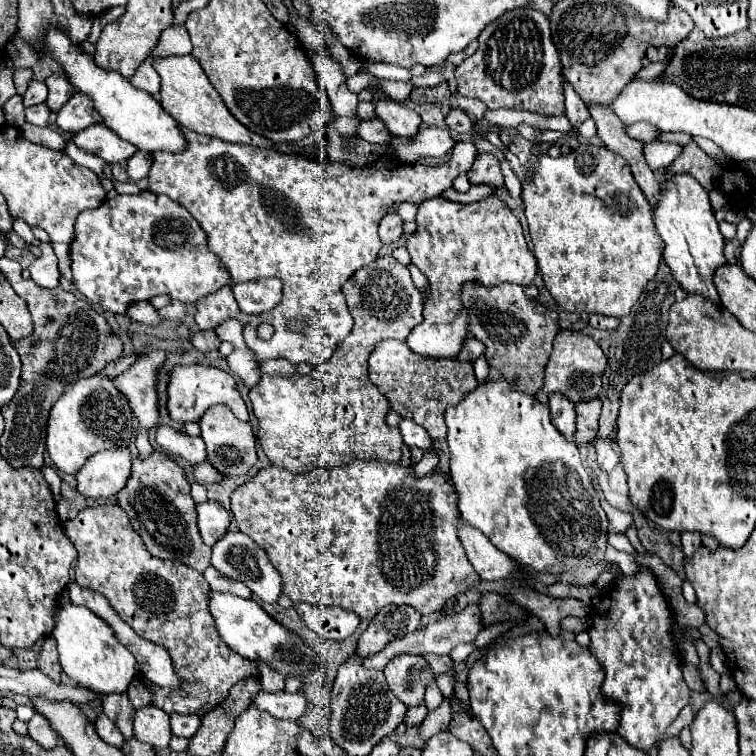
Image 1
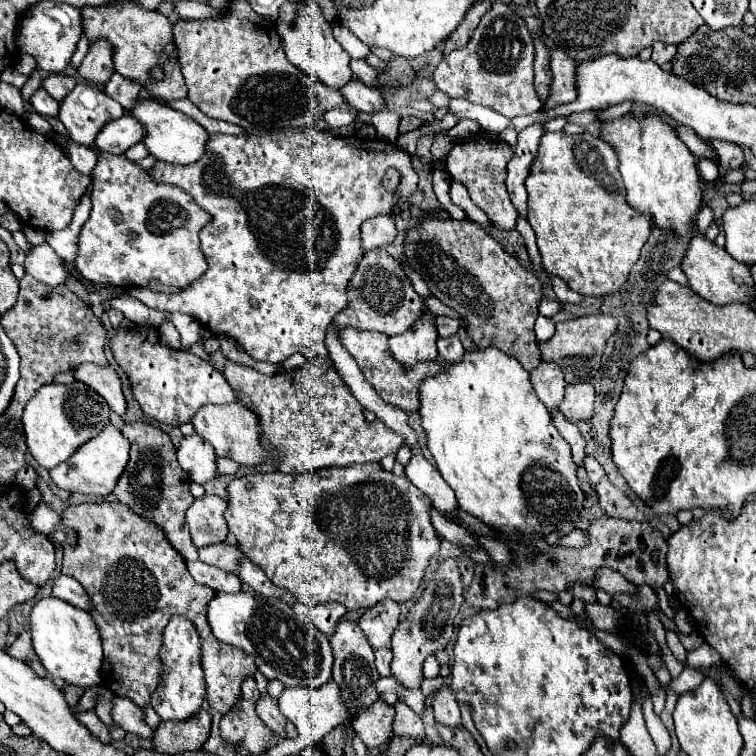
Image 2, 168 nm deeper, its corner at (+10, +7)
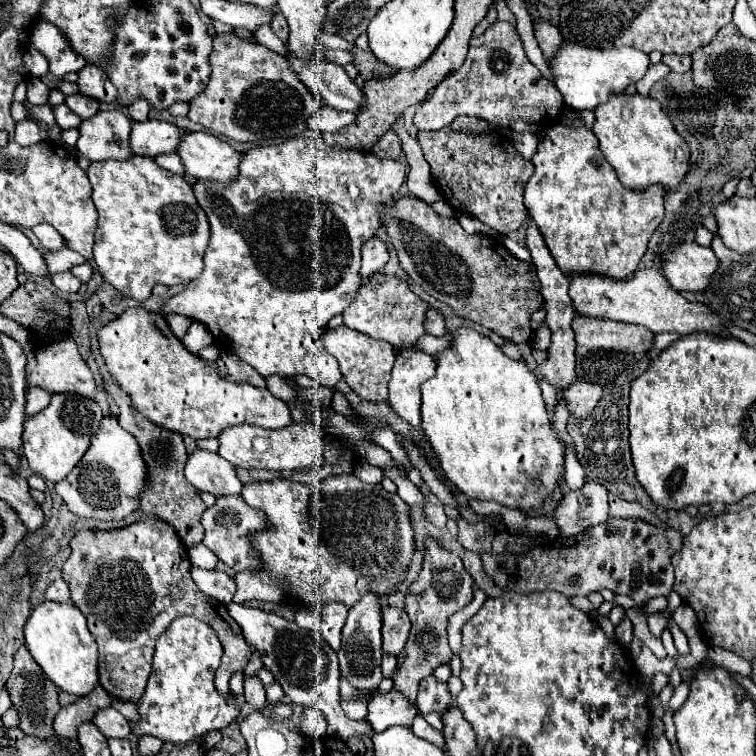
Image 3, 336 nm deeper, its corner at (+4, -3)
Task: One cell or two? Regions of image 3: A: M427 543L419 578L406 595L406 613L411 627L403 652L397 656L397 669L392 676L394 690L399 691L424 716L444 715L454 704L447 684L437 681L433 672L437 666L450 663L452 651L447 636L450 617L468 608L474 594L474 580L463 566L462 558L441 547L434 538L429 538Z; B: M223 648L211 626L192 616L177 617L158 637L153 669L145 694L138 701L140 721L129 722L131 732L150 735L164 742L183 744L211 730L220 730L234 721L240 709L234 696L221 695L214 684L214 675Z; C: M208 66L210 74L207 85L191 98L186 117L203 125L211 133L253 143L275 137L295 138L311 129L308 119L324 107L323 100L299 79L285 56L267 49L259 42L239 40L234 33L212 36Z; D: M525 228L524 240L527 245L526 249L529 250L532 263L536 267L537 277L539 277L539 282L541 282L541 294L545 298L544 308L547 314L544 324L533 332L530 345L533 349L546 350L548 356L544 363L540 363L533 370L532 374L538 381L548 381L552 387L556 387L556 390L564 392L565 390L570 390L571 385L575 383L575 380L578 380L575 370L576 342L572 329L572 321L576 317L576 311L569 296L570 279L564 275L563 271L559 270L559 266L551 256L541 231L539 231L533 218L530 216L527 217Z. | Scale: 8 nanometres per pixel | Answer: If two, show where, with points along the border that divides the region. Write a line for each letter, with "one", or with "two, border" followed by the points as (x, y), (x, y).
A: two, border (432, 675), (427, 677), (418, 686), (414, 700), (416, 705)
B: one
C: one
D: two, border (544, 324), (551, 333), (550, 345), (545, 349)

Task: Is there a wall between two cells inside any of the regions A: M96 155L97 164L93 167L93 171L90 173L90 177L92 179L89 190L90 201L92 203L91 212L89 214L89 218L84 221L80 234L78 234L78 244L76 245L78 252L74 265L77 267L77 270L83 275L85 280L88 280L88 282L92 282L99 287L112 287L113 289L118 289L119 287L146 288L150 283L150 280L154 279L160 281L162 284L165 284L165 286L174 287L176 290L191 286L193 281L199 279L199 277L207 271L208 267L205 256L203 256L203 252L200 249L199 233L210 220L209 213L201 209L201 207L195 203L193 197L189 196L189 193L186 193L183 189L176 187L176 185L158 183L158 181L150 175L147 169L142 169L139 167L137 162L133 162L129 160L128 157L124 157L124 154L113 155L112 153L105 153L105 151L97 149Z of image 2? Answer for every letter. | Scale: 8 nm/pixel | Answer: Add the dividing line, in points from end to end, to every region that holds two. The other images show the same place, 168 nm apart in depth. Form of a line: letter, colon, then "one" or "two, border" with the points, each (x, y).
A: one

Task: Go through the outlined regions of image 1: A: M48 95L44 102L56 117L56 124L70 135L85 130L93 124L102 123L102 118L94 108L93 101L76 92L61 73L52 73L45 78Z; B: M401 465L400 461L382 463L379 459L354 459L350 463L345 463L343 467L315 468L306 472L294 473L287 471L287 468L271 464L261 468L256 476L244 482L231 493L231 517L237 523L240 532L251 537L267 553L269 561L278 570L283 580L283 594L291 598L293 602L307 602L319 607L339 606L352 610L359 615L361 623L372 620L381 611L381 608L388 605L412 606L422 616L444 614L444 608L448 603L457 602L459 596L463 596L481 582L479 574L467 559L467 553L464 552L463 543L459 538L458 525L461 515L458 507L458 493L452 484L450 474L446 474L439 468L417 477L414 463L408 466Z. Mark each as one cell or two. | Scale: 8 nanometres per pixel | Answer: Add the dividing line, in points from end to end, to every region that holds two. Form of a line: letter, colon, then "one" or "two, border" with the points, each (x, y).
A: two, border (76, 93), (64, 104), (53, 114)
B: one

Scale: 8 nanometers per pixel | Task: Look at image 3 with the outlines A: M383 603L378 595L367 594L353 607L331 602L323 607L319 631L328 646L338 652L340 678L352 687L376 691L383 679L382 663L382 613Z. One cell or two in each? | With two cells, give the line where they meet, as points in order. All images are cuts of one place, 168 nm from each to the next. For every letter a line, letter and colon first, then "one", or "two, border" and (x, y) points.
A: two, border (348, 608), (340, 632), (341, 637), (338, 651)

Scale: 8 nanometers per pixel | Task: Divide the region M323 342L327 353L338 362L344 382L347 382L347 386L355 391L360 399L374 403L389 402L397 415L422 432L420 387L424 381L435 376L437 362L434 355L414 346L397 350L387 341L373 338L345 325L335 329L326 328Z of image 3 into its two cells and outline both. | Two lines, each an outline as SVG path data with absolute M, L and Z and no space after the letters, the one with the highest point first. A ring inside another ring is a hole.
M345 325L335 329L326 328L323 342L327 353L338 362L344 382L347 382L347 386L355 391L360 399L374 403L388 402L388 386L397 352L391 343L360 333Z
M414 346L397 350L396 359L391 370L388 402L395 408L405 422L422 432L421 419L421 385L435 376L437 362L434 355L420 351Z

